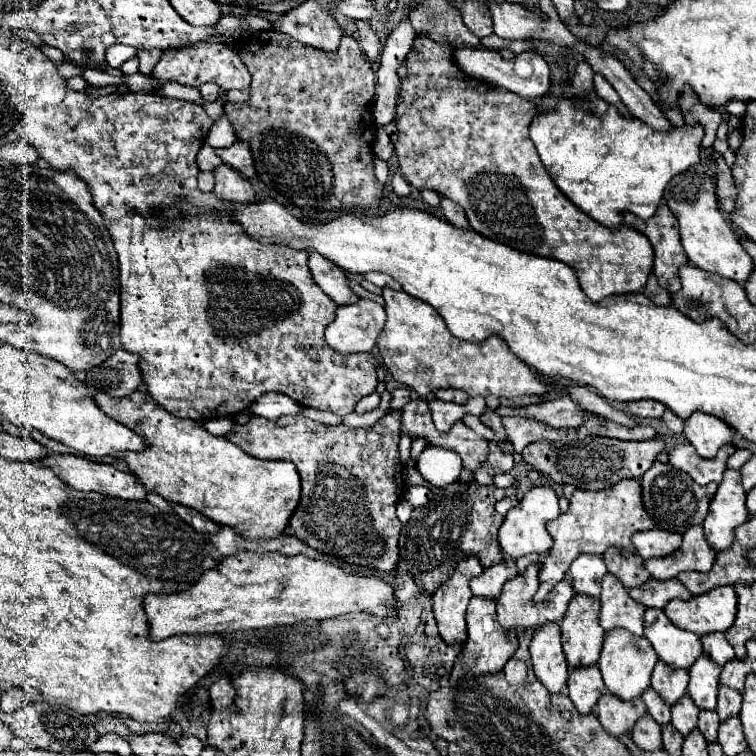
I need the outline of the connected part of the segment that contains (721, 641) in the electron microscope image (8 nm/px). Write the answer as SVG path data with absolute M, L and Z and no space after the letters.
M723 633L703 635L701 641L703 641L705 655L709 655L717 665L725 665L727 661L735 659L735 651L733 651L733 647L725 641L725 635L723 635Z

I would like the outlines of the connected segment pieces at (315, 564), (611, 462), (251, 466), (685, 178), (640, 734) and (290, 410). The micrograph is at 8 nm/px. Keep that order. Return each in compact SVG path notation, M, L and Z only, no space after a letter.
M239 551L239 555L231 555L221 559L221 563L205 571L197 585L189 587L183 593L173 595L145 595L145 613L151 625L151 639L161 641L169 635L179 633L227 633L241 629L259 629L259 627L277 627L277 625L293 625L301 621L323 621L355 611L371 613L377 617L395 617L397 599L393 587L375 575L359 575L345 573L343 567L331 561L309 559L305 555L285 557L279 553L251 553Z
M585 437L573 443L549 443L537 441L523 449L523 461L533 469L549 475L555 483L571 483L577 489L599 491L613 487L623 479L639 479L665 449L661 437L649 441L619 441L607 437Z
M135 391L121 399L109 397L107 393L97 393L95 401L101 411L105 411L115 421L123 423L137 435L143 435L143 439L147 441L145 451L127 451L124 459L129 472L145 485L147 491L161 495L169 503L181 503L185 507L197 509L217 525L227 525L247 539L273 539L279 537L289 525L289 517L293 515L293 509L297 509L301 497L301 479L291 461L255 459L231 441L227 441L225 437L215 437L207 433L201 423L173 417L171 413L161 409L149 397L147 391Z
M695 169L679 173L669 181L665 189L665 201L673 215L677 217L681 243L689 257L689 263L707 273L717 273L743 285L753 271L753 259L745 253L737 235L731 229L731 223L719 209L713 179L705 173L697 173Z
M645 713L631 729L631 739L643 751L657 751L661 747L661 727L657 725L657 721L653 721L653 717Z
M265 393L265 397L259 397L251 405L255 415L267 417L267 419L279 419L281 415L293 415L301 411L301 405L297 405L291 397L285 397L281 393Z

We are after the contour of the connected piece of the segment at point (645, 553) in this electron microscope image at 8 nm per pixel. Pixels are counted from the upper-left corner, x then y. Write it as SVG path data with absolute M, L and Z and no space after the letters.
M663 529L641 531L641 533L633 535L633 545L643 559L665 557L665 555L671 555L679 549L681 535L669 533L669 531L663 531Z

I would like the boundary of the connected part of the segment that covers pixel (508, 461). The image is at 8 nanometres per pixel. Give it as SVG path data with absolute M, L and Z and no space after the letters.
M487 441L489 443L489 457L487 457L487 471L489 475L499 475L499 473L505 473L505 471L511 471L513 467L513 455L505 453L495 441Z

